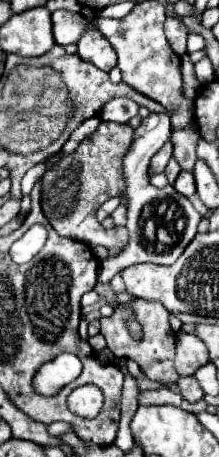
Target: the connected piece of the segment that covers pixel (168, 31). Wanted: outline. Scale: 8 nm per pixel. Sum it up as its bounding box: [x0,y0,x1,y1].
[164,16,188,56]

